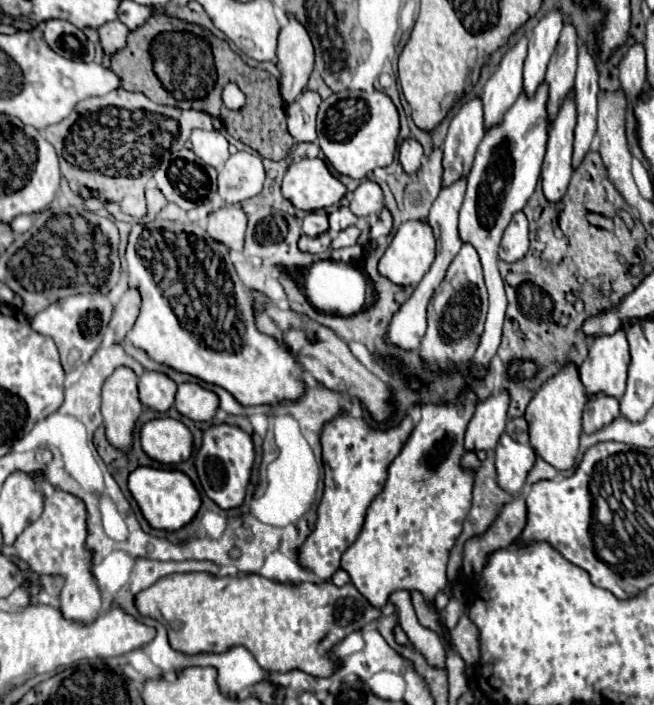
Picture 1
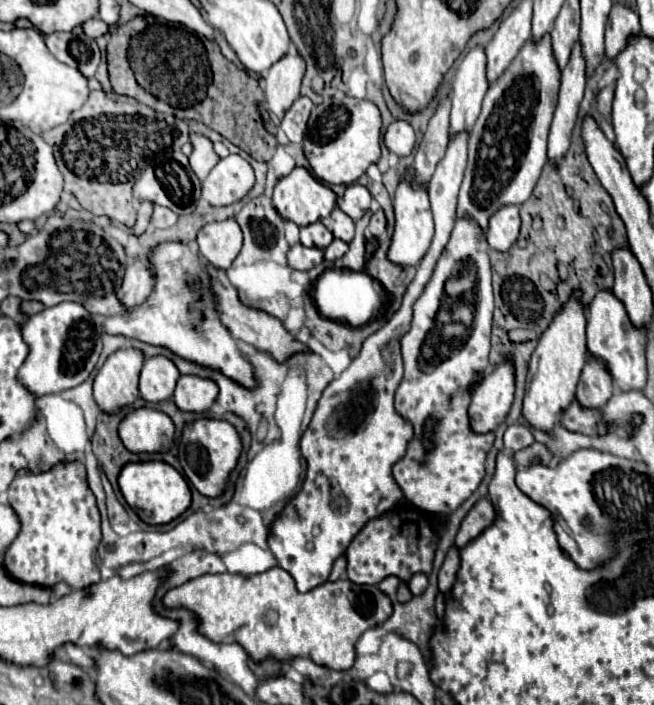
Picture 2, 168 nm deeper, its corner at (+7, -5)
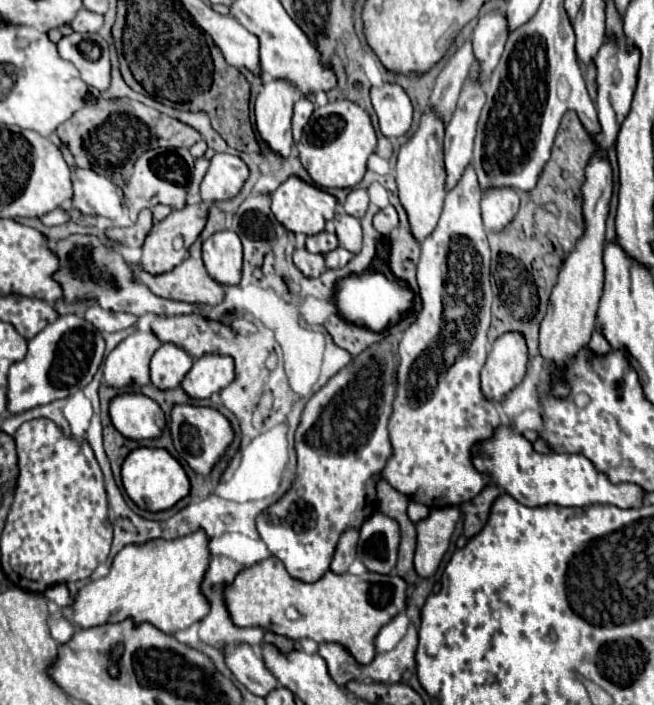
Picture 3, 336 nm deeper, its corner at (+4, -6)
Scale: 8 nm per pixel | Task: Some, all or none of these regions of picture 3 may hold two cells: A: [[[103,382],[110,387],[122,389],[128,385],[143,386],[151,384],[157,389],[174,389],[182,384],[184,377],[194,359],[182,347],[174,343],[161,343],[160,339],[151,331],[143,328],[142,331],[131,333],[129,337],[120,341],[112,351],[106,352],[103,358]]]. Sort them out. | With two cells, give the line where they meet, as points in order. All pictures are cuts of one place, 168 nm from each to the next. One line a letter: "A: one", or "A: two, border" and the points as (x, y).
A: two, border (162, 343), (153, 352), (149, 360), (148, 368), (151, 383)

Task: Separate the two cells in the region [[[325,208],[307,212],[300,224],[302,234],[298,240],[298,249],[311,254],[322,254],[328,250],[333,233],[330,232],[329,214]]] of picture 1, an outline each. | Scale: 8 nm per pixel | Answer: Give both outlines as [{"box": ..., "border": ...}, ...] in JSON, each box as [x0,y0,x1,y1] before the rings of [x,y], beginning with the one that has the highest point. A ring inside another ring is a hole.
[{"box":[300,208,330,237],"border":[[[325,208],[307,212],[300,224],[302,233],[308,237],[316,237],[330,231],[329,214]]]},{"box":[298,231,333,254],"border":[[[330,231],[316,237],[308,237],[308,235],[302,233],[298,240],[298,249],[311,254],[322,254],[328,250],[328,247],[331,247],[332,238],[333,233]]]}]

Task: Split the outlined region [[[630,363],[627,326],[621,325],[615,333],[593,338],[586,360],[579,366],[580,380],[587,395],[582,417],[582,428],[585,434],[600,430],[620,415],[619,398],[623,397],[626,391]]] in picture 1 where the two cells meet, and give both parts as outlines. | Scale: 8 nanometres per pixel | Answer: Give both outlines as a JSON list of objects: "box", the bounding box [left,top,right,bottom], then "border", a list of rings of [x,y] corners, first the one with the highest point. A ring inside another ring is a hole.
[{"box":[579,325,631,398],"border":[[[621,325],[615,333],[593,338],[586,360],[579,366],[580,380],[584,385],[586,395],[592,396],[601,393],[610,395],[612,398],[623,397],[627,387],[630,363],[631,355],[627,340],[627,326]]]},{"box":[582,393,620,433],"border":[[[601,393],[587,396],[582,417],[583,432],[594,433],[611,423],[618,415],[620,415],[619,398]]]}]

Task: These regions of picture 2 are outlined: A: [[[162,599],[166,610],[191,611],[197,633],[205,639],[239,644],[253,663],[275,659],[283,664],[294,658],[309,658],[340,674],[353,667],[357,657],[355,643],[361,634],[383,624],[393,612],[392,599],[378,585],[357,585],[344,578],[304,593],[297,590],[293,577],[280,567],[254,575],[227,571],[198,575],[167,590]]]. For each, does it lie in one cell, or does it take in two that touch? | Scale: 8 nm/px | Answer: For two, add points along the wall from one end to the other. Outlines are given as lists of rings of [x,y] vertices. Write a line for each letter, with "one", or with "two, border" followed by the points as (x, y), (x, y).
A: one

